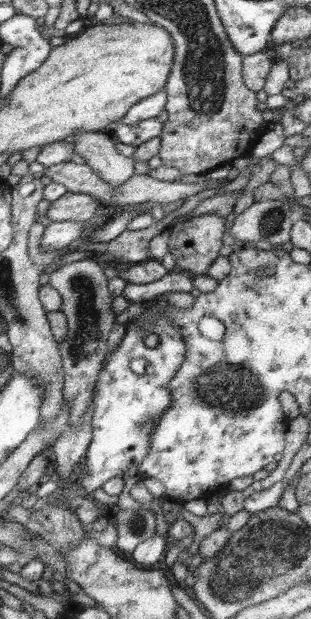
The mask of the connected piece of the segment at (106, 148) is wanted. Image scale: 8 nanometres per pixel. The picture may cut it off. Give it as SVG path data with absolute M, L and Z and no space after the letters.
M109 130L83 131L66 141L73 144L73 152L81 155L85 164L112 188L124 184L135 174L135 162L131 157L117 152L117 142Z

